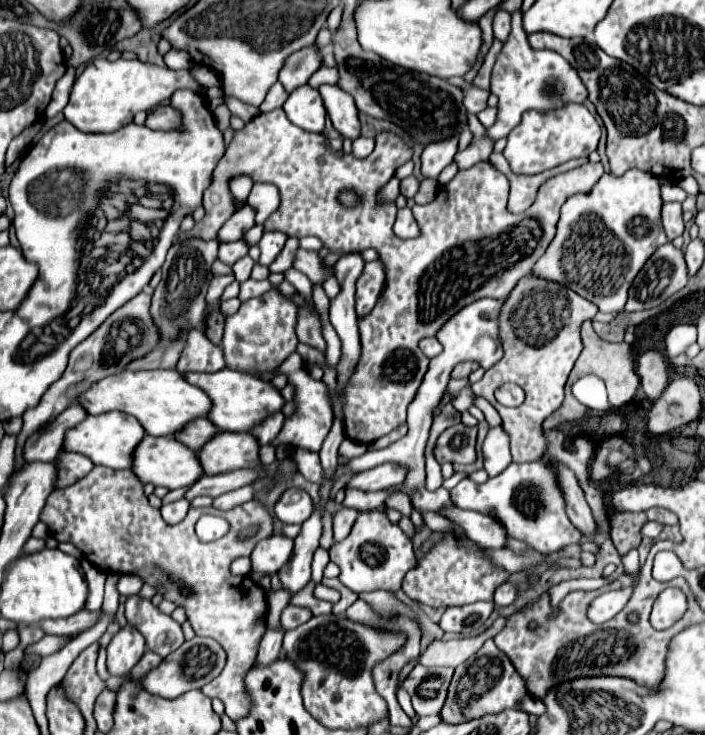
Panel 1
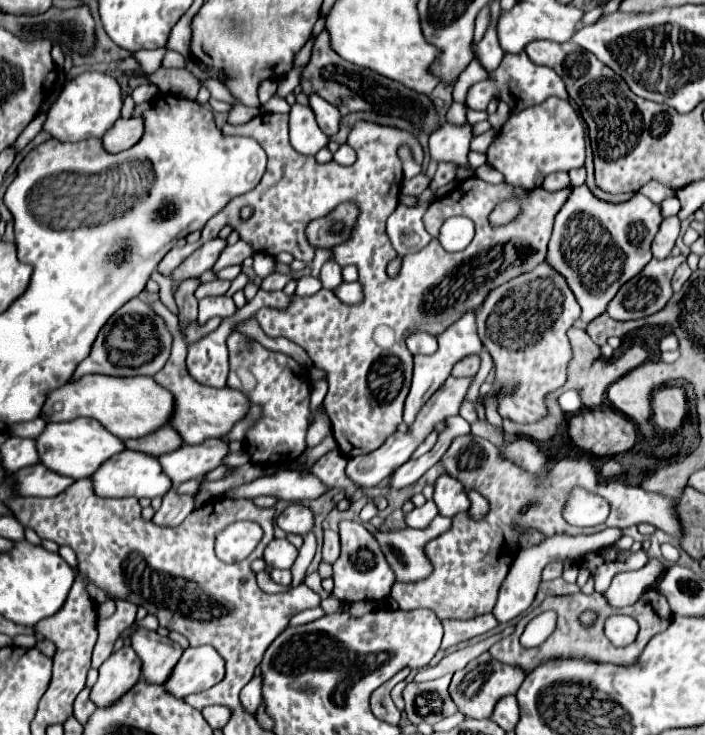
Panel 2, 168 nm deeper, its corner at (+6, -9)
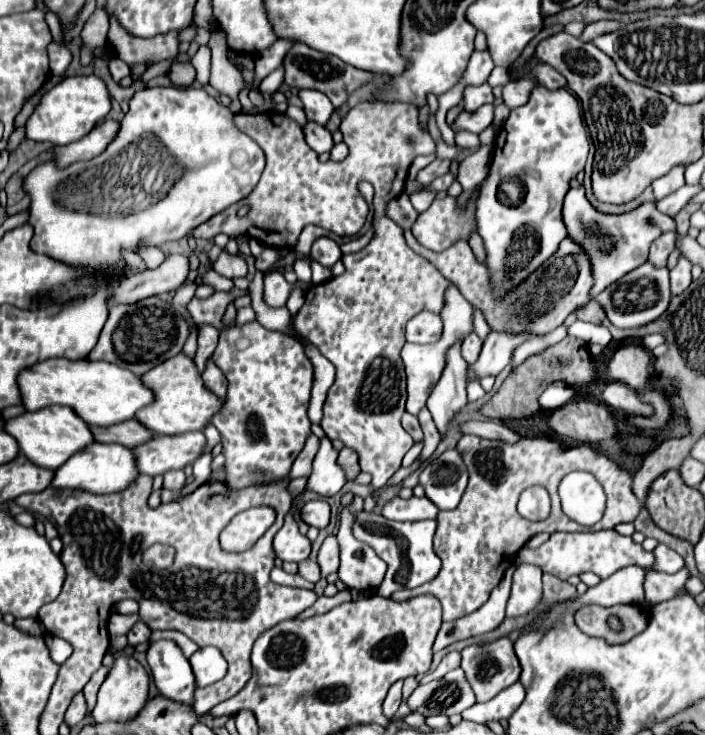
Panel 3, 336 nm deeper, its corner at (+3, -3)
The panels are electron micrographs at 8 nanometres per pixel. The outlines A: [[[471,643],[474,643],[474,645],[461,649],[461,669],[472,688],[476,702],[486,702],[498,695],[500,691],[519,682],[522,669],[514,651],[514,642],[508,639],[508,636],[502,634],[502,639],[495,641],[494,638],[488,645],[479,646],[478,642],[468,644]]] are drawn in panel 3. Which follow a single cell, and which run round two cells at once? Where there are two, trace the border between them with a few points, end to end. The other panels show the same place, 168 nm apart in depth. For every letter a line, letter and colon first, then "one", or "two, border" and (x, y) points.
A: one

